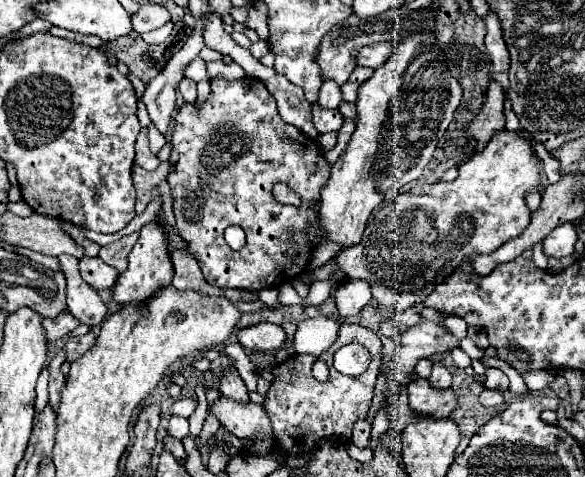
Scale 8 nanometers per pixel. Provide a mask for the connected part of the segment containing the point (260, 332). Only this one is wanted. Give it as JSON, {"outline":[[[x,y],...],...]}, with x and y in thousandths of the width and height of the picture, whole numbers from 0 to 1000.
{"outline":[[[439,679],[439,683],[426,683],[409,692],[405,704],[409,721],[426,730],[426,734],[446,734],[446,738],[474,738],[487,713],[491,700],[480,683],[474,679]]]}

